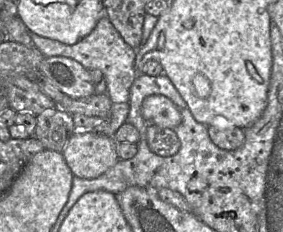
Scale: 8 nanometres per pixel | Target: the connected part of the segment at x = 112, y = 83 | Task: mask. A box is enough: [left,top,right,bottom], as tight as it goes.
[30,17,138,104]

